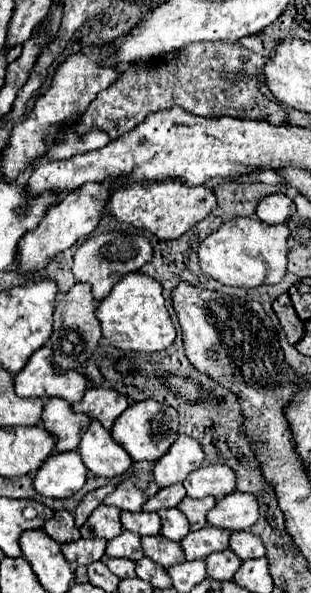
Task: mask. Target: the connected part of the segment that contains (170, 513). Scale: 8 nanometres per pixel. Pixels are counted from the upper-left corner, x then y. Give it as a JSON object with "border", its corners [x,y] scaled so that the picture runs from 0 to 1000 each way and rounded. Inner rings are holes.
{"border":[[[572,857],[514,860],[508,870],[514,870],[514,877],[521,877],[521,894],[514,894],[514,901],[534,904],[540,911],[579,914],[579,911],[611,897],[605,877],[592,874],[592,867],[585,867]]]}

